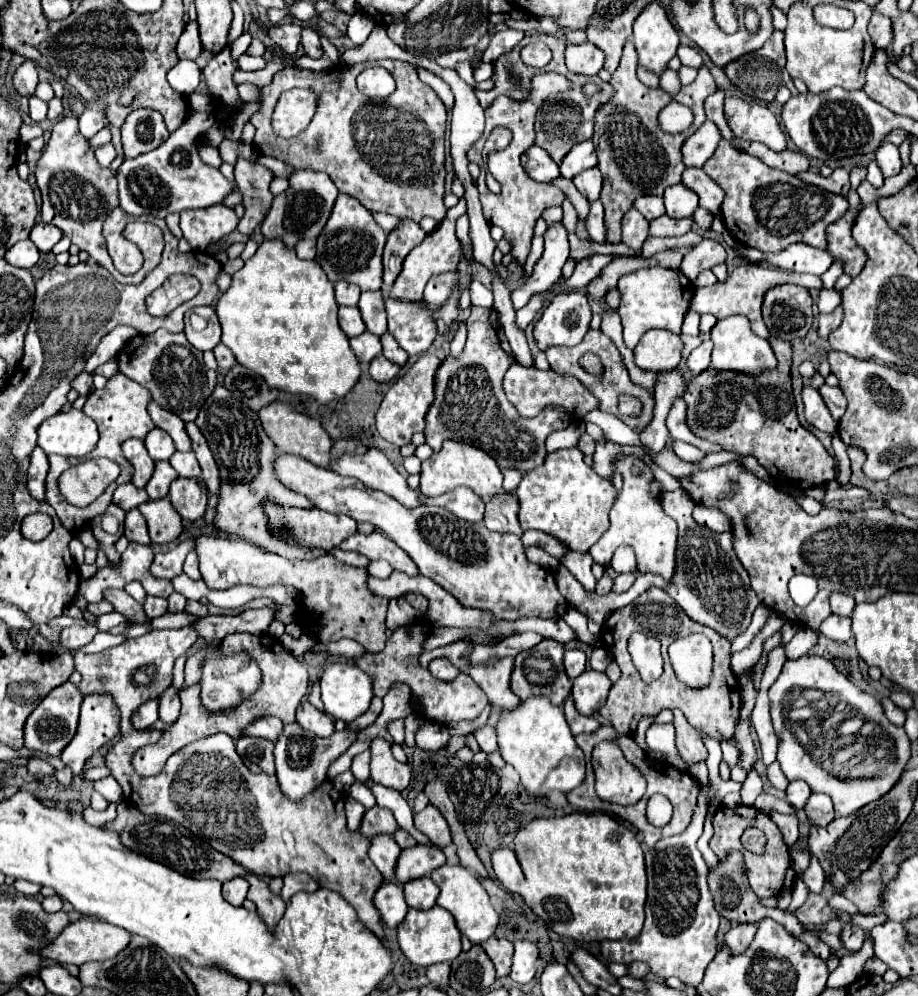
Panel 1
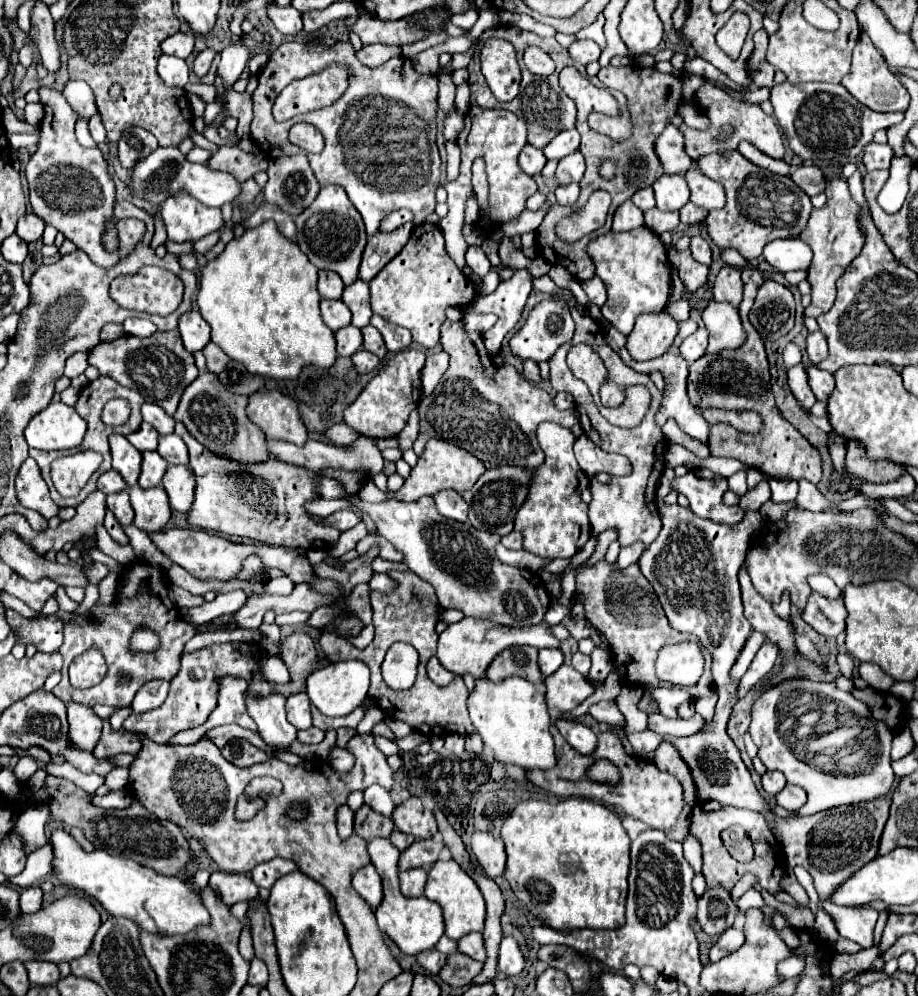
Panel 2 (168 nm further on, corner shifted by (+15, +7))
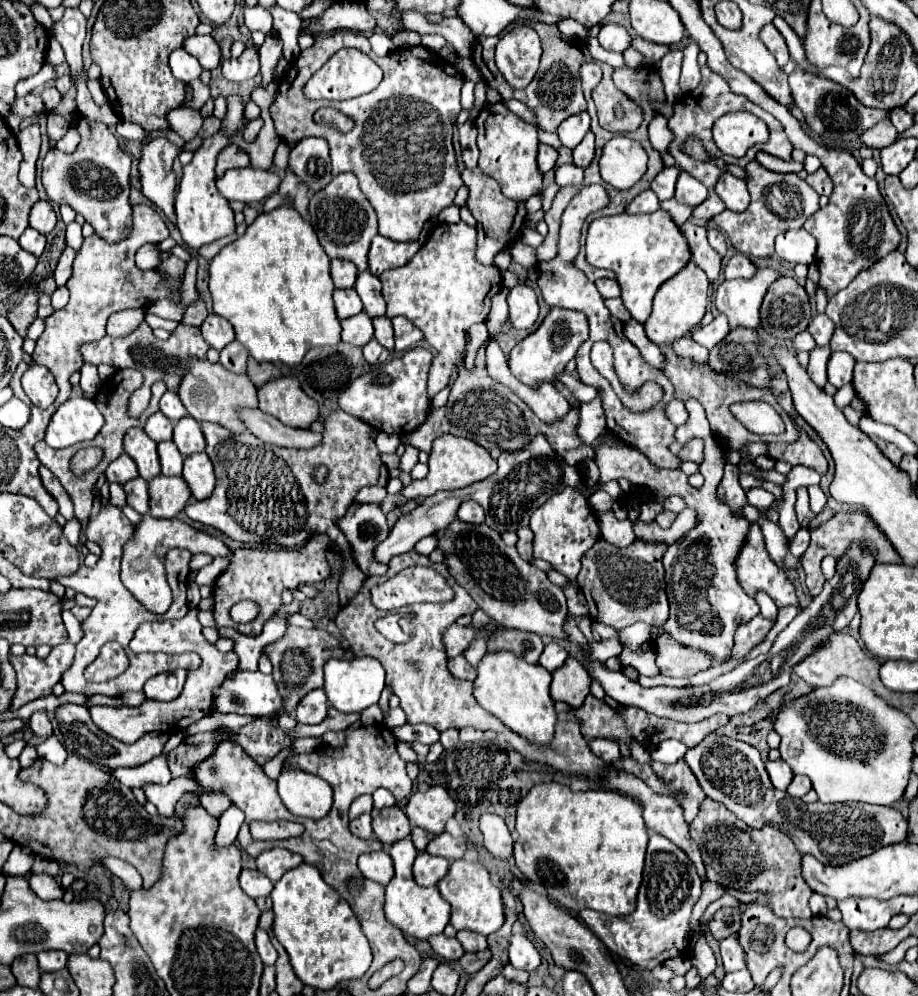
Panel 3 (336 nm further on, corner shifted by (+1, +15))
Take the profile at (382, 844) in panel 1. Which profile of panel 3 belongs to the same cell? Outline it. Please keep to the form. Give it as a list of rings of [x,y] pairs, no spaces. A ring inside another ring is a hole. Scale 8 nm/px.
[[[403,838],[395,842],[389,848],[389,854],[395,864],[395,876],[385,886],[385,916],[387,920],[397,926],[403,934],[415,936],[419,940],[427,940],[429,936],[441,934],[443,928],[449,924],[449,910],[451,906],[447,900],[441,898],[437,888],[423,888],[413,880],[413,860],[417,856],[417,850],[411,842],[411,838]]]

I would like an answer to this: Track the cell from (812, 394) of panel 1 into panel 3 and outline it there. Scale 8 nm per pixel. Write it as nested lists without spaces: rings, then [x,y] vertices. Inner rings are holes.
[[[823,346],[823,348],[813,348],[813,352],[809,354],[809,366],[807,366],[807,374],[811,376],[811,380],[817,386],[825,386],[827,384],[827,362],[831,356],[831,348]]]

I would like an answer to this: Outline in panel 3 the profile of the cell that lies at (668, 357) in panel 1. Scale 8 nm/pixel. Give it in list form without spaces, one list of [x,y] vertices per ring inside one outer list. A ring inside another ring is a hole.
[[[691,260],[691,264],[687,268],[683,268],[683,272],[675,274],[671,280],[667,280],[667,284],[663,284],[659,288],[659,292],[655,294],[653,314],[645,322],[647,338],[651,342],[655,342],[657,346],[665,346],[665,344],[673,344],[677,338],[681,338],[683,334],[693,330],[705,316],[707,292],[709,292],[709,280],[707,280],[705,272],[701,272],[701,268],[697,268],[697,264]]]

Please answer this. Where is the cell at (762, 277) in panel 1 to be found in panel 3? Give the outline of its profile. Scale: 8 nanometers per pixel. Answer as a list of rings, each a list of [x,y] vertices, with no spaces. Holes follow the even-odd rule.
[[[735,254],[729,262],[727,262],[727,266],[725,266],[725,278],[727,280],[731,280],[731,278],[751,278],[753,274],[755,274],[755,266],[753,266],[753,262],[745,256],[745,254]]]

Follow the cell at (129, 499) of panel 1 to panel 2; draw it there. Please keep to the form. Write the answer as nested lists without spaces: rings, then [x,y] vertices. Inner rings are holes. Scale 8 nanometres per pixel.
[[[109,470],[109,472],[105,472],[105,474],[99,476],[99,480],[97,480],[97,488],[99,488],[101,492],[105,492],[105,494],[115,494],[115,492],[125,490],[127,484],[125,484],[125,480],[121,478],[119,472]]]

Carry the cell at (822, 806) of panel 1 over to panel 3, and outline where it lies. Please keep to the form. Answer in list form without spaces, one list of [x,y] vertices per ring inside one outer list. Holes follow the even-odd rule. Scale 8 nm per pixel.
[[[793,776],[791,784],[789,784],[789,788],[787,788],[787,792],[789,792],[791,796],[795,796],[795,798],[805,796],[809,790],[811,790],[811,780],[807,780],[807,776]]]

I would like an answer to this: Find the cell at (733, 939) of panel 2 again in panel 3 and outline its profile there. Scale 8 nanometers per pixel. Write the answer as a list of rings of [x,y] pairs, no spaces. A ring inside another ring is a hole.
[[[729,936],[727,940],[721,942],[721,958],[723,958],[725,972],[735,972],[735,970],[743,970],[745,968],[743,948],[739,948],[737,936]]]

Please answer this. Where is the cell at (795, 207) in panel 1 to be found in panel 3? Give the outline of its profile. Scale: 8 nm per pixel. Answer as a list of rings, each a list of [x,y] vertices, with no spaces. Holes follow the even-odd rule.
[[[749,162],[745,168],[749,172],[747,186],[751,192],[751,204],[745,212],[731,212],[723,210],[719,216],[711,220],[715,226],[731,240],[731,244],[745,256],[773,256],[773,242],[779,232],[795,230],[805,224],[805,220],[819,208],[819,194],[797,174],[777,174],[769,172],[759,162]]]

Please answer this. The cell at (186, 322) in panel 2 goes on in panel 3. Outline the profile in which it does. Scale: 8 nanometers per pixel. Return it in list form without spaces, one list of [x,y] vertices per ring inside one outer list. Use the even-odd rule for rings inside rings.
[[[217,314],[207,316],[207,320],[201,326],[201,332],[203,332],[205,340],[209,342],[209,346],[213,346],[215,350],[223,350],[229,342],[235,340],[233,326],[225,318],[221,318]]]

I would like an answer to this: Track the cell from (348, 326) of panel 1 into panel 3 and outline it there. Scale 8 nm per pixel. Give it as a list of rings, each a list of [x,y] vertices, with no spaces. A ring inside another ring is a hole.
[[[353,288],[351,290],[335,290],[333,302],[335,302],[335,312],[337,312],[339,320],[351,318],[363,310],[363,304]]]

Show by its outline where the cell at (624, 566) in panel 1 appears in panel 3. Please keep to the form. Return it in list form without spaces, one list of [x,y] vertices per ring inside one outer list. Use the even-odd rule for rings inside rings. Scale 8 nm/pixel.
[[[611,510],[609,512],[597,512],[597,520],[599,520],[601,536],[607,542],[623,548],[635,540],[631,520],[617,520]]]

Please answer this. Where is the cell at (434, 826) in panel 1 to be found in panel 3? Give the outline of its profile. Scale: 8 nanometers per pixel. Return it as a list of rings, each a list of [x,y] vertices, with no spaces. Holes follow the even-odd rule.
[[[431,786],[427,792],[415,792],[409,798],[405,814],[413,826],[437,836],[445,830],[445,822],[455,814],[455,802],[443,786]]]

